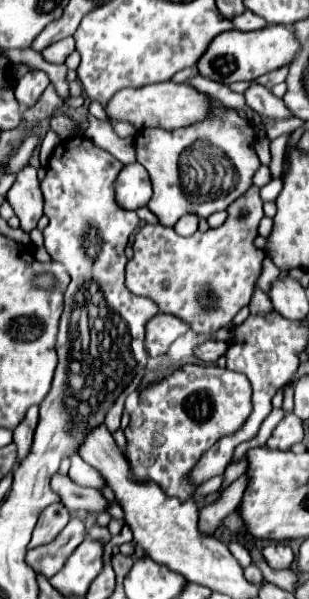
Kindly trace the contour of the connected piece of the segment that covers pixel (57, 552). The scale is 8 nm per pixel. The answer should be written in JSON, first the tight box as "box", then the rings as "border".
{"box":[25,519,85,579],"border":[[[71,519],[69,525],[59,533],[59,537],[53,543],[27,551],[25,561],[35,573],[51,579],[57,571],[63,569],[65,561],[83,543],[83,539],[85,539],[83,521]]]}

